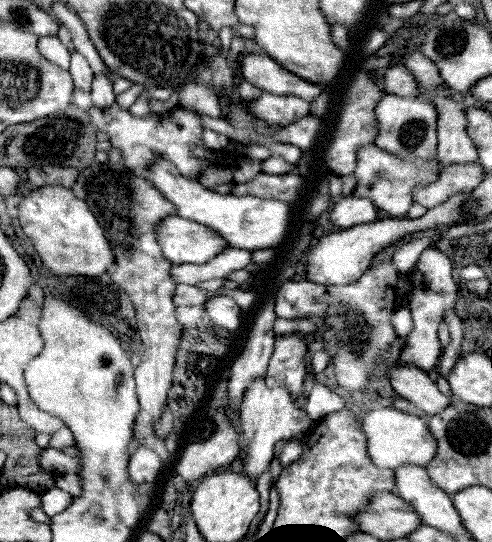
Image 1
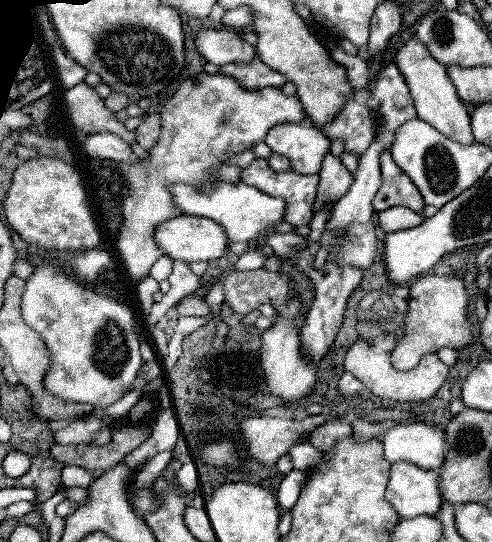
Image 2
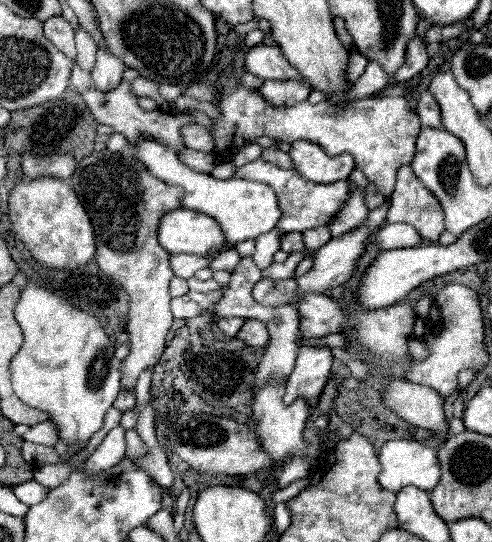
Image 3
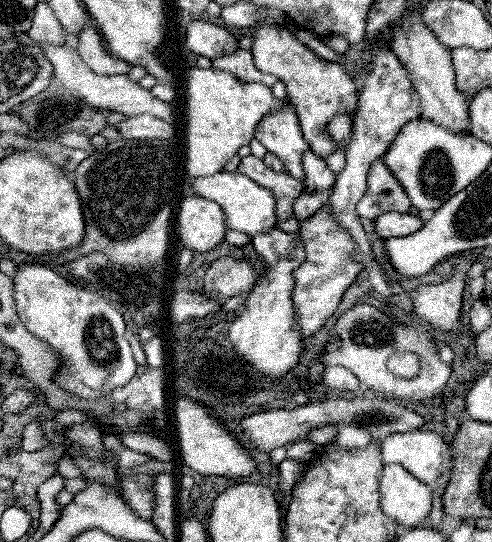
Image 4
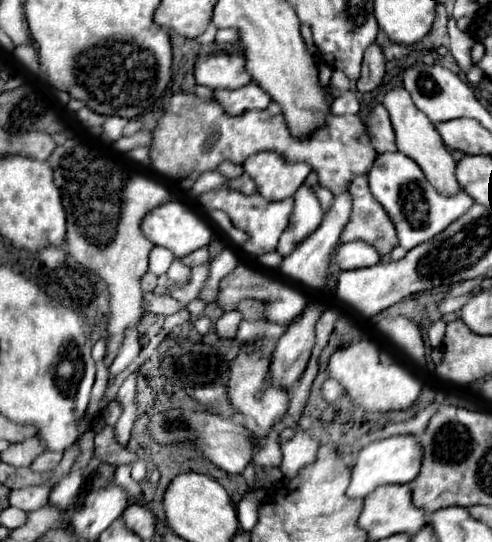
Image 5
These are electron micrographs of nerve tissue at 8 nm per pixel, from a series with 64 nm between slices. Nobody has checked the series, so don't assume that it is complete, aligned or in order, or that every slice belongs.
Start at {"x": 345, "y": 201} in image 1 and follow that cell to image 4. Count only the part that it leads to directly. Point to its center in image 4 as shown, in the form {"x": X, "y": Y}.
{"x": 394, "y": 225}

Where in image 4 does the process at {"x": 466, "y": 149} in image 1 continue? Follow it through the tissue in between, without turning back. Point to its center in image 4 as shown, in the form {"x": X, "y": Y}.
{"x": 430, "y": 64}

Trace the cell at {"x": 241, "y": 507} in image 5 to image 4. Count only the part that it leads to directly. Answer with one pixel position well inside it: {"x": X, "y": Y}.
{"x": 289, "y": 473}

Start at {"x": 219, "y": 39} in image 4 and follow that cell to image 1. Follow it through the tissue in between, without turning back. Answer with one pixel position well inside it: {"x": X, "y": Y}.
{"x": 262, "y": 71}

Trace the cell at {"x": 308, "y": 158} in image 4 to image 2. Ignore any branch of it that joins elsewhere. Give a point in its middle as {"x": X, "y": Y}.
{"x": 335, "y": 182}

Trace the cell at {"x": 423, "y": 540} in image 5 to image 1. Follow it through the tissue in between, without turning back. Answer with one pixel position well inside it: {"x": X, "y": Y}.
{"x": 430, "y": 539}

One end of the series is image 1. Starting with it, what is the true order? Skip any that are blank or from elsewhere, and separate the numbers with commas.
1, 3, 5, 2, 4

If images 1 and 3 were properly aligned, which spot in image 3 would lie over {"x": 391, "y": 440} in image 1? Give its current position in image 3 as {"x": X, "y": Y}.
{"x": 398, "y": 469}

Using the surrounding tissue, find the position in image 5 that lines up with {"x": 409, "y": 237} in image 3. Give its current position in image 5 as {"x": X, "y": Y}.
{"x": 361, "y": 257}

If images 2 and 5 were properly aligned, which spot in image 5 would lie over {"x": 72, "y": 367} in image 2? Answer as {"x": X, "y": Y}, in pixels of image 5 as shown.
{"x": 29, "y": 378}

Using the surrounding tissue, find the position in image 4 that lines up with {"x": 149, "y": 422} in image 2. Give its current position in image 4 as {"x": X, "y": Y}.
{"x": 153, "y": 429}

